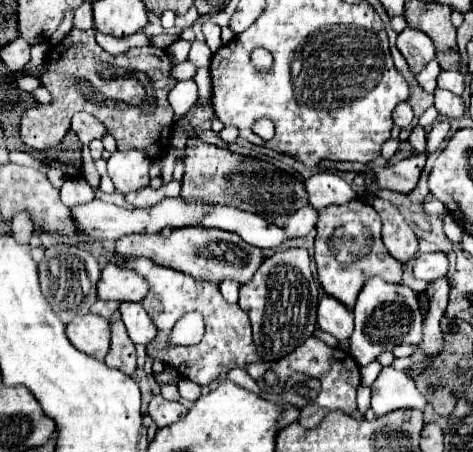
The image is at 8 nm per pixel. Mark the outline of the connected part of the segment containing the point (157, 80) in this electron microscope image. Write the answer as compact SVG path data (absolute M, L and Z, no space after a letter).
M71 30L57 46L51 48L45 72L39 76L41 84L51 92L51 104L37 104L37 108L25 110L21 116L21 140L33 150L47 150L61 144L71 126L71 118L79 110L87 110L105 124L109 134L117 142L117 150L141 150L149 158L161 158L169 146L173 130L173 110L167 102L167 94L173 90L175 80L169 76L171 60L165 50L155 46L131 48L125 54L111 56L95 42L95 30Z

